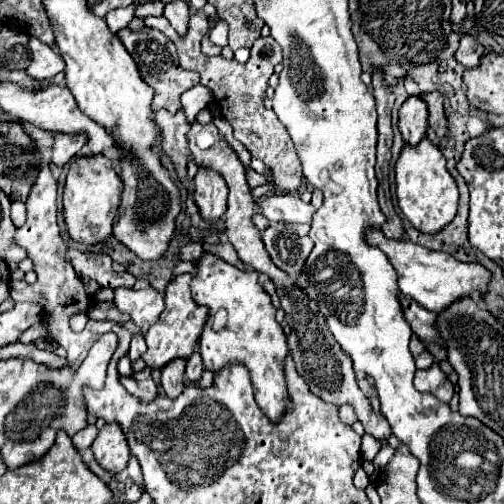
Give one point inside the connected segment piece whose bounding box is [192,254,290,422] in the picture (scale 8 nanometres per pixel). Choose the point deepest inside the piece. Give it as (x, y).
(238, 305)

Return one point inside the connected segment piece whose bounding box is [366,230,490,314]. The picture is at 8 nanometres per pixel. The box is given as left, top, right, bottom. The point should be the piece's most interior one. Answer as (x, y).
(434, 279)

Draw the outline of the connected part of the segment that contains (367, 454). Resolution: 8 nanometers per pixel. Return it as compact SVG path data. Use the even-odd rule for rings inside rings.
M364 434L361 442L361 455L365 460L373 461L382 445L371 435Z

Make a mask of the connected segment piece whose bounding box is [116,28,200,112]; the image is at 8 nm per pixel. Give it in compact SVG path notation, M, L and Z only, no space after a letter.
M124 28L124 30L118 30L116 36L122 40L122 44L126 46L128 54L134 58L142 80L156 90L154 100L152 100L152 110L156 112L160 108L166 108L170 112L176 112L180 108L180 94L198 84L198 80L200 80L198 72L190 72L190 70L180 68L174 42L168 40L164 34L160 34L158 30L144 28L140 32L132 32L132 30Z

